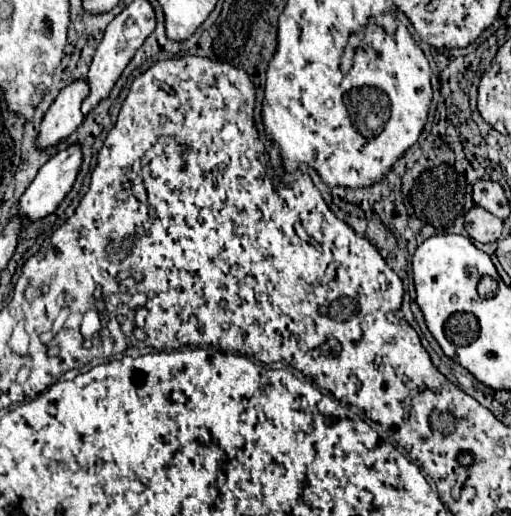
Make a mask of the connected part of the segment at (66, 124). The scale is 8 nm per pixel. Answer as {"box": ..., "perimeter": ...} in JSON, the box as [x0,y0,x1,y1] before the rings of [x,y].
{"box":[37,79,89,147],"perimeter":[[[77,79],[69,83],[53,101],[49,111],[43,117],[41,131],[37,137],[39,147],[51,147],[57,145],[61,139],[69,137],[85,119],[81,113],[81,103],[85,101],[85,95],[89,95],[89,83],[87,79]]]}

